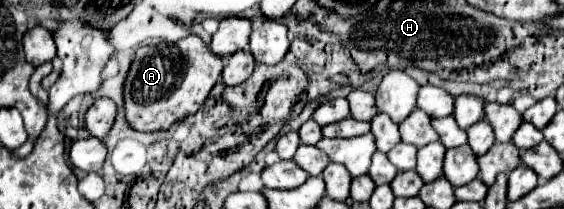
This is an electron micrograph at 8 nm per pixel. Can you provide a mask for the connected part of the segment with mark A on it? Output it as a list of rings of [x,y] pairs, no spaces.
[[[188,36],[174,44],[162,42],[158,46],[142,46],[134,56],[124,86],[126,120],[140,132],[168,130],[174,122],[184,120],[204,104],[222,68],[222,56],[214,54],[198,36]]]

